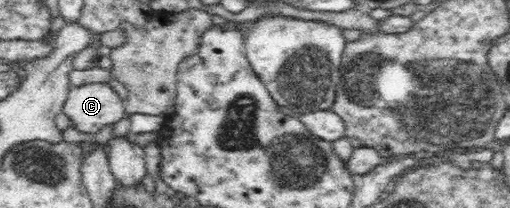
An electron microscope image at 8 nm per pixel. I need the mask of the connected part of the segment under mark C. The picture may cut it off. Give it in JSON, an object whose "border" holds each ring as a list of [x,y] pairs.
{"border":[[[88,84],[79,87],[74,86],[68,95],[64,105],[64,113],[69,116],[80,131],[95,134],[104,126],[114,124],[126,116],[127,103],[116,93],[110,84]]]}

